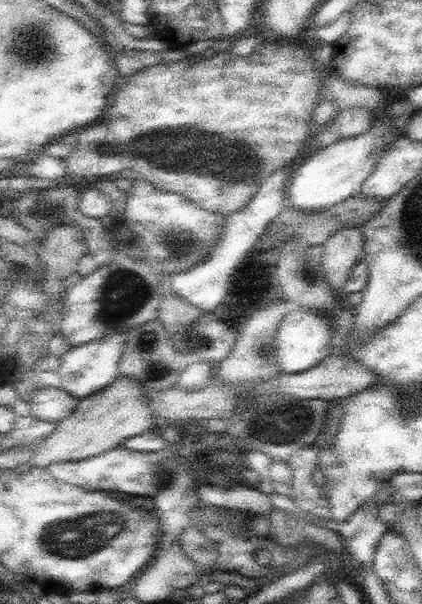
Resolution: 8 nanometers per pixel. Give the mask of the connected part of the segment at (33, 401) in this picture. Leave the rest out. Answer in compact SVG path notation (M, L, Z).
M51 386L33 392L29 404L33 415L39 420L58 423L73 414L78 402L77 398L62 388Z

